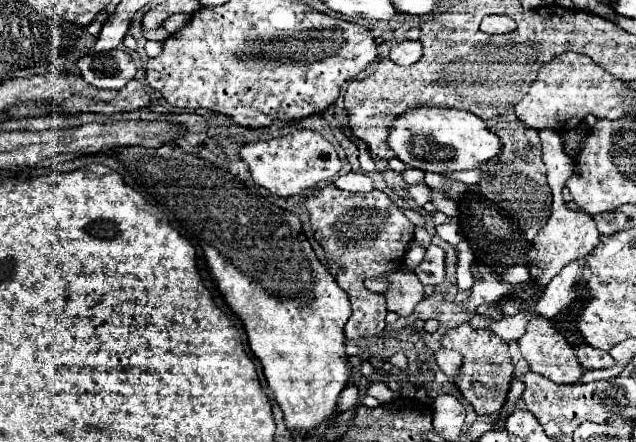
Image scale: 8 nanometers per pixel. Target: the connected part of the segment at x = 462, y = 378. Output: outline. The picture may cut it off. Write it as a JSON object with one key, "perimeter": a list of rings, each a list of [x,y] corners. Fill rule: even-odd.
{"perimeter":[[[461,323],[455,329],[449,329],[441,339],[441,347],[455,349],[463,355],[461,373],[455,377],[455,385],[461,395],[475,407],[477,415],[495,415],[507,397],[507,389],[511,385],[511,377],[515,375],[515,365],[509,357],[509,345],[499,339],[491,329],[473,329],[469,323]],[[461,331],[469,331],[461,335]]]}

